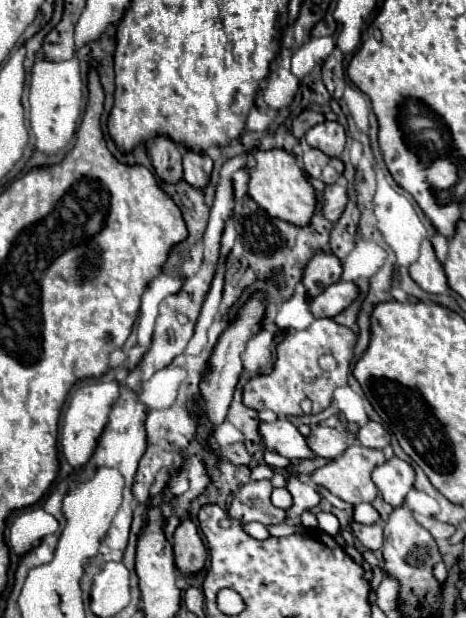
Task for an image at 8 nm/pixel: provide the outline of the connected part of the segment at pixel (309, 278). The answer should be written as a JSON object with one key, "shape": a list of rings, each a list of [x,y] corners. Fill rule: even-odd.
{"shape":[[[318,251],[304,267],[304,285],[308,297],[318,295],[318,291],[324,291],[330,283],[338,283],[340,275],[342,275],[340,259],[330,251]]]}

